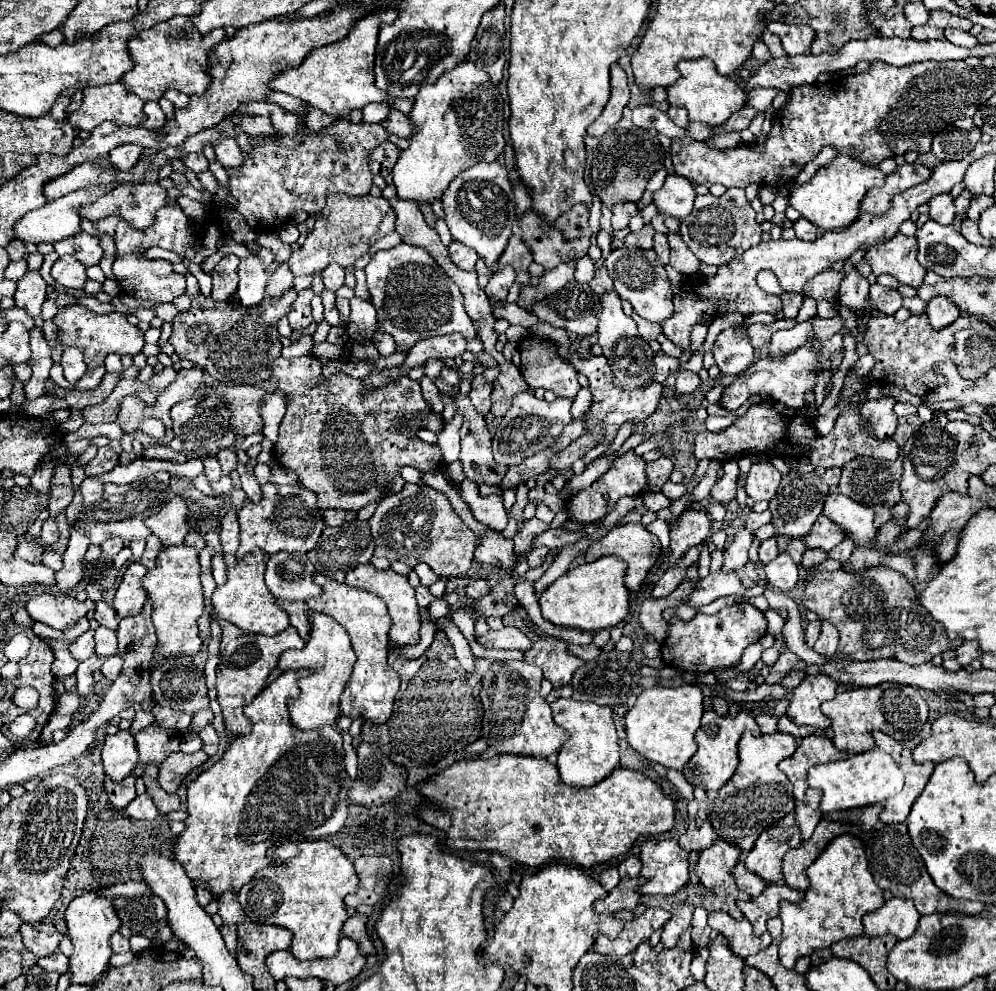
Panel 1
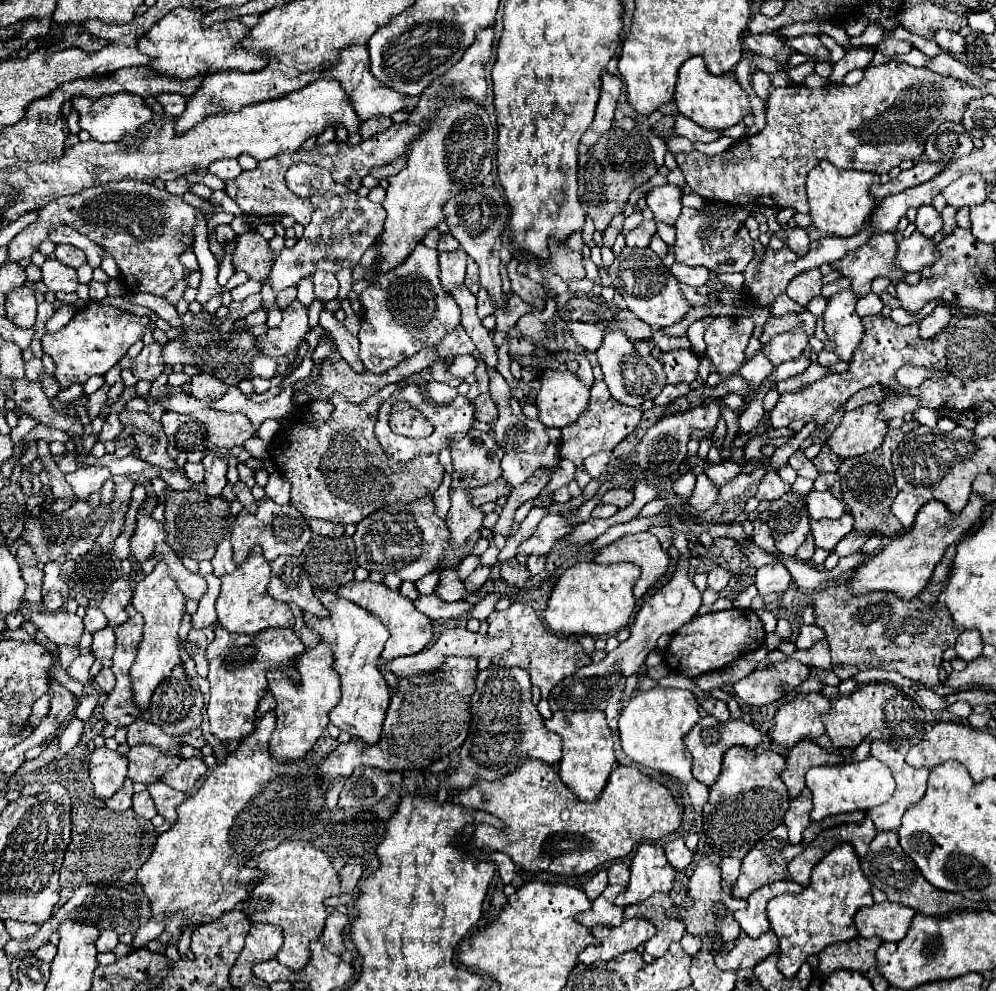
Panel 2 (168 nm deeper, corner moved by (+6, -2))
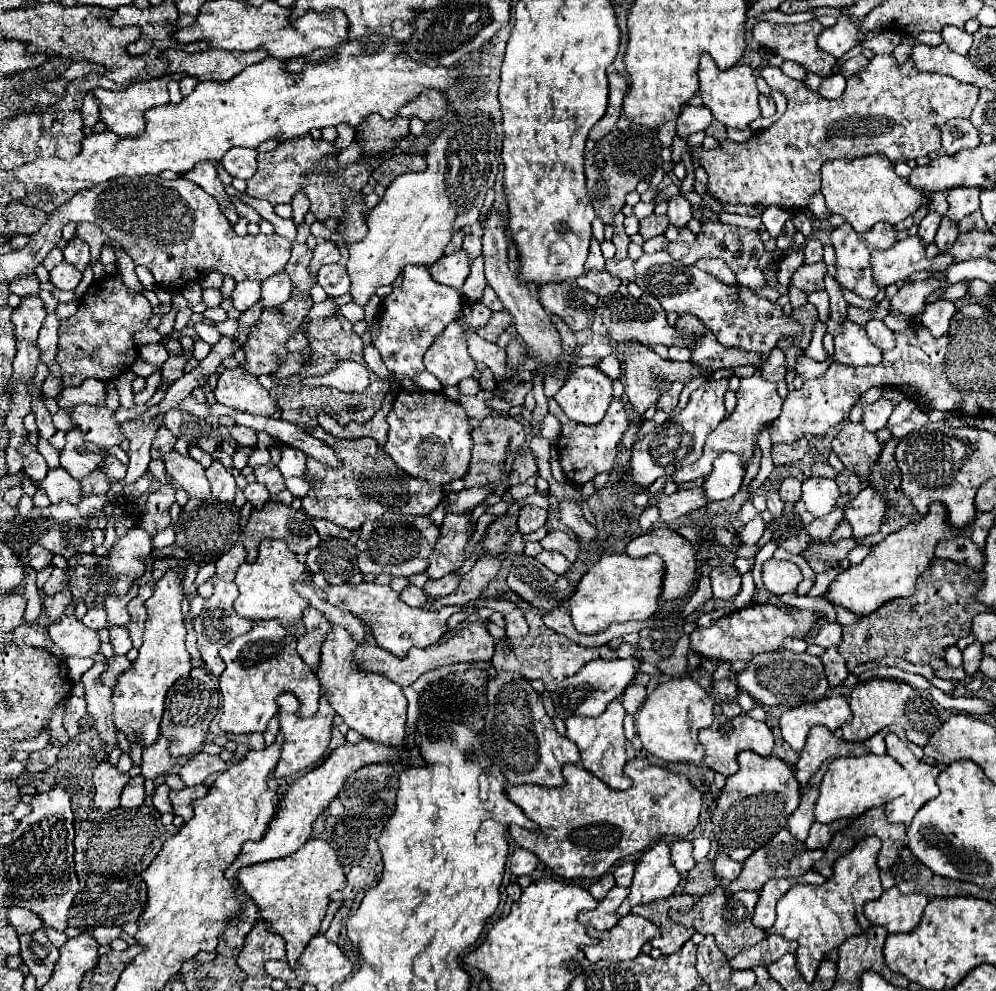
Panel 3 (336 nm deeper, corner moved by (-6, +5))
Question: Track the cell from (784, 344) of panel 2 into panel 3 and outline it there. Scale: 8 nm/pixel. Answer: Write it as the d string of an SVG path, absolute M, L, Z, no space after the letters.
M776 347L770 355L768 355L768 359L766 359L766 363L762 365L762 373L764 373L764 377L766 379L770 379L770 381L782 381L784 377L786 377L786 355L784 355L784 351L780 349L780 347Z

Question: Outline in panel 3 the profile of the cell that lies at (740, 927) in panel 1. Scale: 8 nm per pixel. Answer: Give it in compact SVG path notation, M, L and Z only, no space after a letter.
M768 935L766 939L758 941L752 947L746 947L736 957L730 959L730 965L734 969L752 969L756 965L768 967L776 959L780 959L786 953L796 953L798 943L782 939L782 935Z

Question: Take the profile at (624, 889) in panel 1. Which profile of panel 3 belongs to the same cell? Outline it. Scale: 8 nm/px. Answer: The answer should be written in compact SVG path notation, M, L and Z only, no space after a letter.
M614 887L612 891L608 891L606 899L602 899L598 903L596 909L592 911L580 911L578 913L578 921L582 925L592 925L596 927L598 931L606 931L606 929L612 929L614 925L618 925L620 917L616 913L616 909L620 907L620 903L626 899L628 895L628 887Z

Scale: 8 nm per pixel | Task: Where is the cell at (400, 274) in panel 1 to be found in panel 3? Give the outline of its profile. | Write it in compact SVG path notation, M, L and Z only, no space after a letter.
M406 265L402 271L402 285L392 289L388 297L384 297L382 303L382 315L380 319L372 325L372 345L380 351L384 365L396 375L396 377L416 377L418 373L424 371L422 357L428 351L430 343L446 329L448 323L458 319L458 313L462 309L462 295L456 289L450 289L446 285L440 285L438 281L432 279L430 275L430 265Z

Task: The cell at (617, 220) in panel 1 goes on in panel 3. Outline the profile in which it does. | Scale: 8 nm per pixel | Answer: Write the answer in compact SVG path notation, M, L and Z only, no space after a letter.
M618 213L618 215L616 215L616 219L614 219L614 223L612 223L612 227L614 227L614 239L612 239L612 243L614 243L614 245L616 245L616 249L618 249L614 259L624 259L624 257L628 255L630 237L626 235L622 221L624 221L624 215L622 215L622 213Z

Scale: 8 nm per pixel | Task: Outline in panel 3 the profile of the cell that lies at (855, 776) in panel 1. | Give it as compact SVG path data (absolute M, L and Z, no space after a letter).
M862 755L840 757L828 765L820 783L820 797L816 801L814 817L820 823L830 823L842 817L858 817L870 807L880 807L890 799L902 795L908 785L908 773L890 755Z

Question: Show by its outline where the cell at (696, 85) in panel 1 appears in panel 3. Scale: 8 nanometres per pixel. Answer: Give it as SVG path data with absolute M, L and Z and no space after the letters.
M702 53L700 57L700 67L698 67L698 77L700 77L700 87L698 95L704 101L704 107L708 107L720 123L726 127L736 127L736 129L746 129L754 119L760 117L760 107L758 107L758 89L756 89L756 77L752 69L744 63L738 63L726 71L718 69L714 59L708 53Z

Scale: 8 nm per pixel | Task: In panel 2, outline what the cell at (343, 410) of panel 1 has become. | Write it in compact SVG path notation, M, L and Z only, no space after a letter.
M384 386L362 404L350 404L342 394L332 394L334 410L330 420L320 428L308 426L304 420L286 424L282 436L270 444L270 456L292 484L292 506L304 518L330 520L342 526L358 524L368 514L398 502L412 504L432 498L442 484L444 468L436 454L416 458L414 462L390 462L374 438L374 422L378 406L404 386Z

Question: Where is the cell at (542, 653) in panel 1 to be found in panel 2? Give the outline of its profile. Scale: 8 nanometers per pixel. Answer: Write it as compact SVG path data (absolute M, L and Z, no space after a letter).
M512 602L510 608L502 610L502 612L492 612L490 618L488 618L488 636L494 638L494 636L510 636L512 638L512 646L510 650L506 650L498 662L504 664L504 666L518 666L518 668L524 668L528 674L530 674L530 680L534 686L540 688L542 692L542 698L546 700L550 690L562 682L566 676L574 674L578 668L582 666L588 666L592 660L588 654L584 654L582 646L576 642L576 644L570 644L564 636L558 636L554 632L550 632L542 620L536 616L536 612L532 610L532 606L528 604L522 604L522 602Z

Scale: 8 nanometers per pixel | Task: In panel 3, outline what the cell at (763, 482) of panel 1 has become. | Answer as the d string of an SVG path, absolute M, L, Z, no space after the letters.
M786 477L780 487L778 487L778 493L782 497L782 501L788 501L788 503L796 503L800 499L800 485L802 481L796 479L796 477Z

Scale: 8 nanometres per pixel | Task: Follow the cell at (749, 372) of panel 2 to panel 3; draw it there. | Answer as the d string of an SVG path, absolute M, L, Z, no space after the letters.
M756 367L754 375L750 377L744 377L740 379L740 389L736 391L736 399L738 399L738 405L734 409L734 413L724 421L720 423L712 435L706 439L704 443L704 453L698 461L694 461L692 465L686 465L682 469L678 469L674 473L674 481L676 483L688 483L688 481L696 481L698 477L702 475L708 475L712 471L712 461L716 459L718 453L722 451L732 451L732 453L738 453L742 455L744 463L750 461L752 457L752 451L756 447L756 431L762 427L762 425L768 425L770 421L774 421L778 415L780 415L780 409L782 409L782 399L778 397L776 393L776 385L766 381L766 377L762 375L760 367Z

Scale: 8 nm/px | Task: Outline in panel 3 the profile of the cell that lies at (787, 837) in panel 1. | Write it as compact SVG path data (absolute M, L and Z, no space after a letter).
M784 827L780 833L776 833L764 847L760 847L758 851L754 851L746 861L744 861L744 869L742 873L726 887L726 895L728 893L736 893L742 889L752 889L752 891L760 891L762 885L772 879L772 877L800 877L806 871L812 869L812 863L818 861L824 855L822 849L806 849L804 843L798 843L790 831Z

